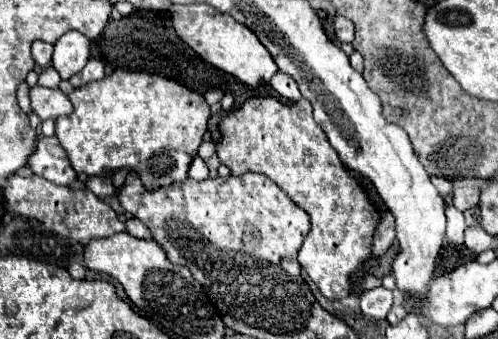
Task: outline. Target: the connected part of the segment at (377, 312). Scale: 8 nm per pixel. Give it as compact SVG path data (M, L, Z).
M384 286L374 288L374 290L366 290L362 294L360 308L366 316L384 320L386 314L390 312L390 308L392 308L392 290L386 290Z

